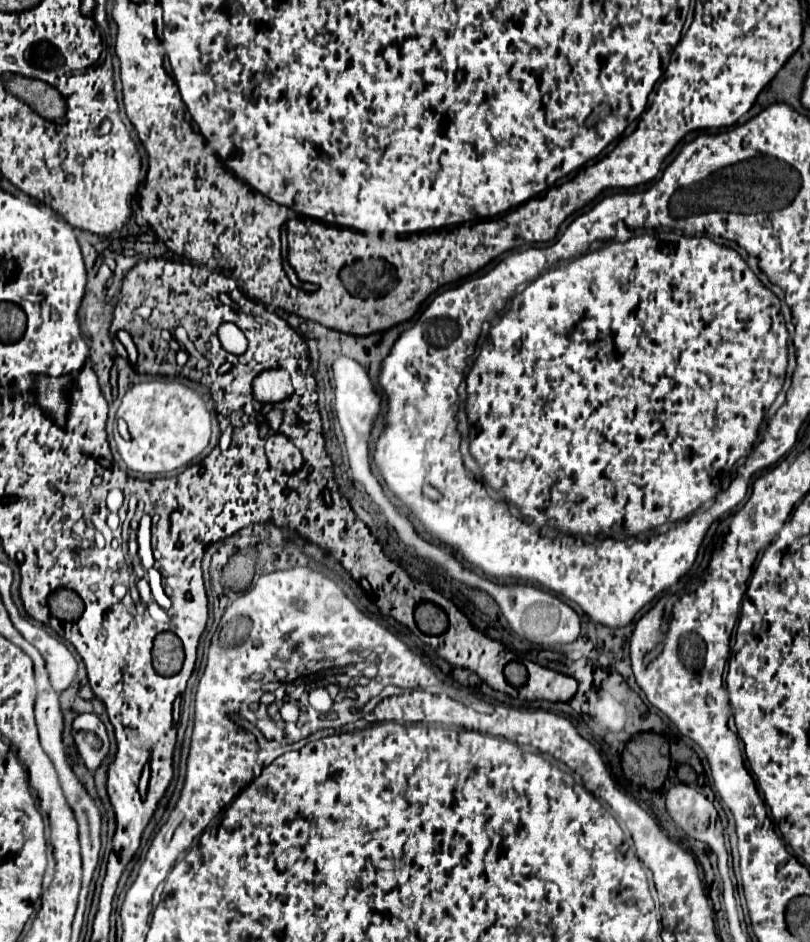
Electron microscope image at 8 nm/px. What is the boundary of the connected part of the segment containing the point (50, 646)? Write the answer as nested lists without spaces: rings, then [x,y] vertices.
[[[37,628],[37,650],[45,658],[45,668],[49,672],[51,686],[57,692],[69,688],[69,684],[73,682],[75,672],[77,672],[77,660],[73,658],[69,648],[61,640],[57,640],[57,638],[49,636],[45,630]]]

